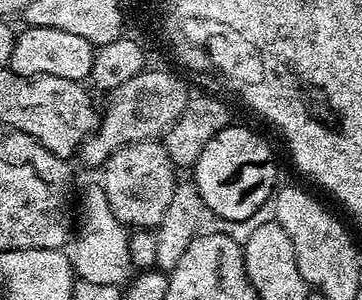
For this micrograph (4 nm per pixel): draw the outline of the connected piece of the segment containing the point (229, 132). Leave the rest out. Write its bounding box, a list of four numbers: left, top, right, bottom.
[191,125,277,223]

